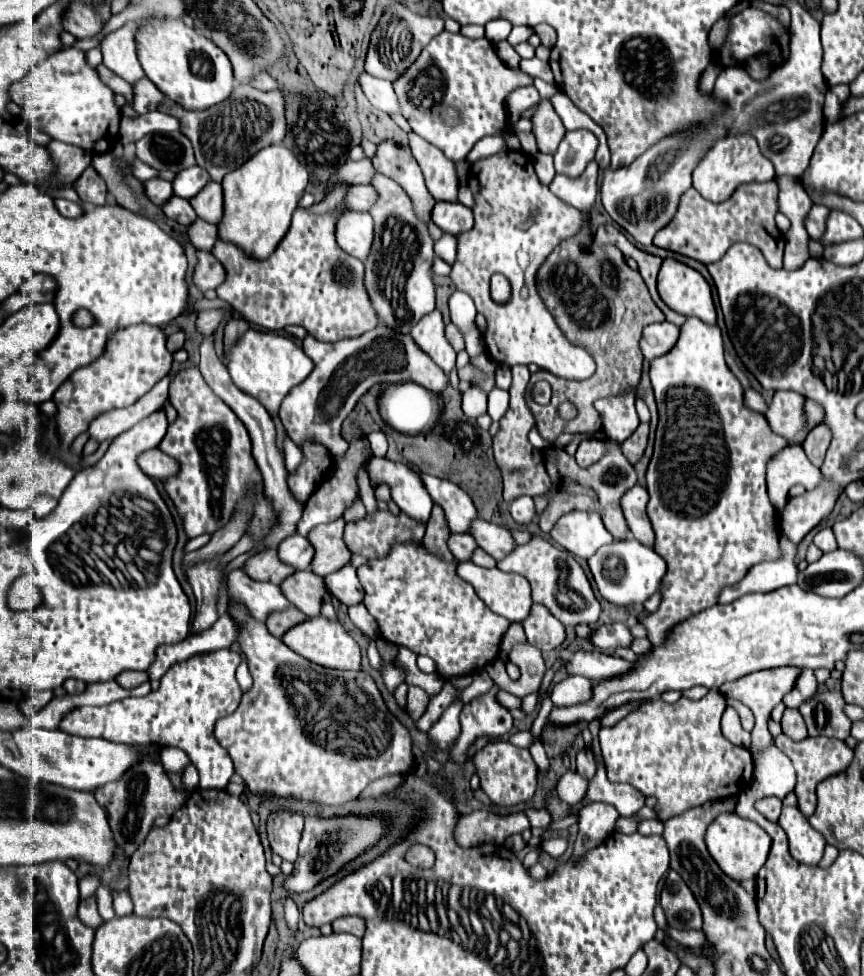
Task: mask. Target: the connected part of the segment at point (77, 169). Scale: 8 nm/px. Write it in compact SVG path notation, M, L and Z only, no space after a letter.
M50 141L48 151L50 151L50 155L58 167L60 179L64 179L64 183L74 183L92 163L92 153L88 153L80 147L72 147L68 143Z

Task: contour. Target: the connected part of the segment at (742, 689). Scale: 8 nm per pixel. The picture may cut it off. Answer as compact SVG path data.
M776 667L776 669L768 669L768 671L756 671L752 675L744 675L736 681L730 681L730 683L724 683L720 687L720 693L726 695L726 697L732 697L736 701L742 701L746 707L752 709L754 717L756 717L756 727L752 731L752 745L750 745L750 751L752 755L756 757L758 751L762 751L764 747L772 745L772 735L768 731L768 719L772 715L772 709L782 701L782 697L792 691L792 687L796 685L796 679L800 675L800 667Z

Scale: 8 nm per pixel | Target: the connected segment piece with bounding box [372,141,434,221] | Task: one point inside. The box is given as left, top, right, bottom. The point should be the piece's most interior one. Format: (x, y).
(392, 159)

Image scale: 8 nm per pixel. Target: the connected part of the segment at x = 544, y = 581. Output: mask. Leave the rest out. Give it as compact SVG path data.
M534 535L530 543L518 545L506 559L498 561L498 569L512 571L524 575L532 585L532 599L534 603L546 605L552 615L556 615L566 627L576 627L580 623L594 625L600 615L600 603L596 601L590 581L586 579L584 569L578 565L572 553L566 549L554 547L540 535Z

